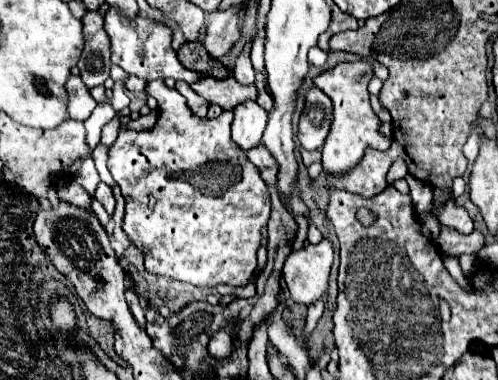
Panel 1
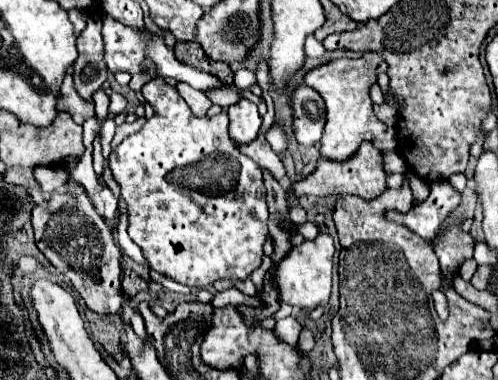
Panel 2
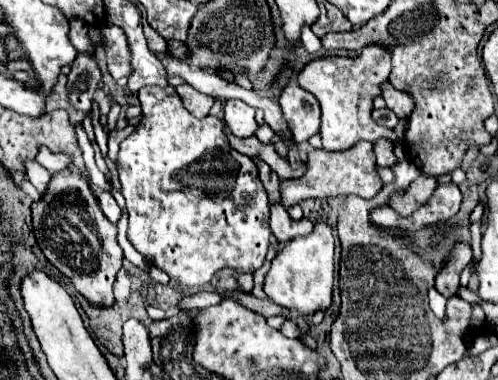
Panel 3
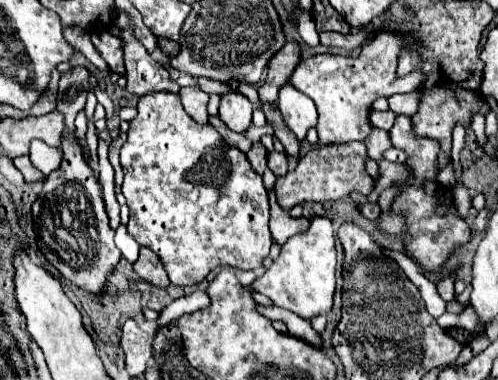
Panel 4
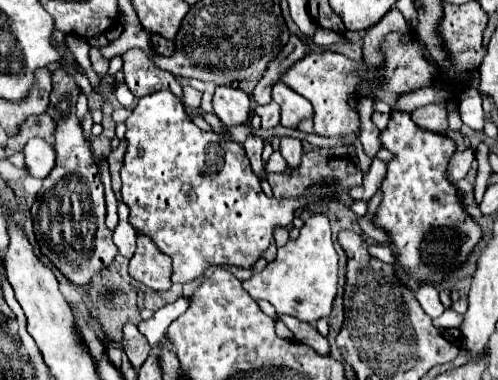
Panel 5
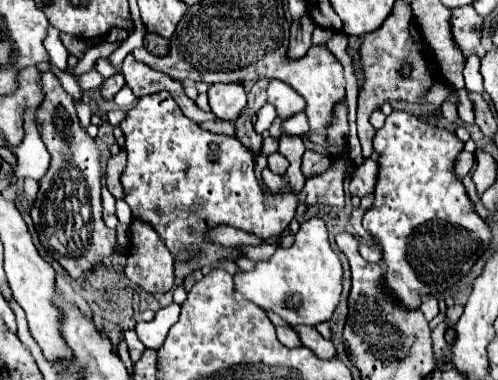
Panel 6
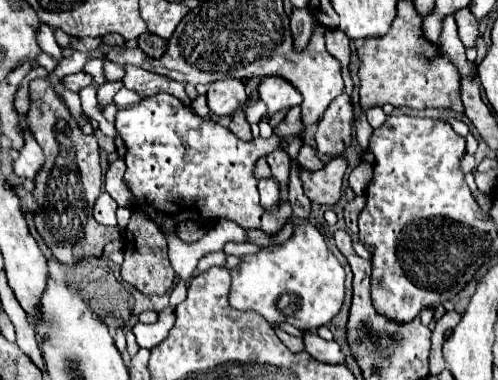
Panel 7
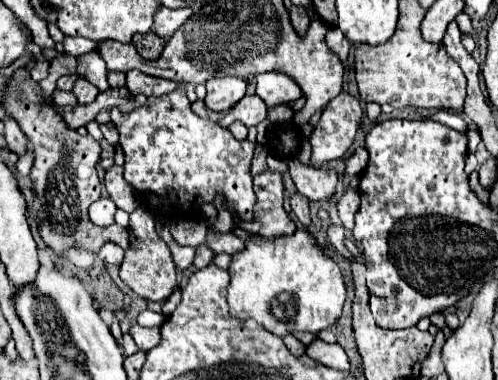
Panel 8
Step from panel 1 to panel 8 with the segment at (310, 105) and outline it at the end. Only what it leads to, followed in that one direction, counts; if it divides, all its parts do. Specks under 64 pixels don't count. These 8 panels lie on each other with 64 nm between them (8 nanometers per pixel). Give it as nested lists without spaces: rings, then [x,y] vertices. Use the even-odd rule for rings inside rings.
[[[266,72],[256,76],[256,94],[266,102],[268,108],[274,108],[296,102],[302,96],[302,90],[290,76],[282,76],[280,72]]]

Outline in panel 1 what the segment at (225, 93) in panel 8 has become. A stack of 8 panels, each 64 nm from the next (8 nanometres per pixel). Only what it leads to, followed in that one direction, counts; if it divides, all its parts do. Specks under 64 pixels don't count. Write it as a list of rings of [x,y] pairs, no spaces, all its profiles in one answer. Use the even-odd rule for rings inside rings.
[[[244,102],[234,108],[232,122],[232,140],[248,152],[262,144],[262,134],[268,124],[268,112],[260,108],[256,102]]]

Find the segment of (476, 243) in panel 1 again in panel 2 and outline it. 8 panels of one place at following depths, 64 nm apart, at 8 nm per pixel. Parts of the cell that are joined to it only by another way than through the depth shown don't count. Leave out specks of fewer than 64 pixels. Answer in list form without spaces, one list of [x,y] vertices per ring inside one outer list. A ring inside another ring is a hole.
[[[448,228],[436,242],[434,252],[440,260],[444,272],[444,287],[453,286],[455,272],[459,271],[462,260],[472,258],[476,238],[472,234],[464,234],[460,228]]]

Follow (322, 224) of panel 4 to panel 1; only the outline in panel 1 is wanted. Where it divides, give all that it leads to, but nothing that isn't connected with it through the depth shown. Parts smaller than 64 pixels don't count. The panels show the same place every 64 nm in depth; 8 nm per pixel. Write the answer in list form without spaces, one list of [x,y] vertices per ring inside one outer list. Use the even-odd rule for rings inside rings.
[[[324,238],[320,244],[310,244],[286,258],[282,272],[288,294],[294,302],[312,304],[326,294],[332,254],[332,244]]]

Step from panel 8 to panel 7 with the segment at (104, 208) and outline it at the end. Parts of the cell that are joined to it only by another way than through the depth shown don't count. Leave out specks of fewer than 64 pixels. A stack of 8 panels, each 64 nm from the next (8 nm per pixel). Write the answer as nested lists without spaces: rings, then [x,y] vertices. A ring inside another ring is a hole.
[[[106,192],[100,194],[100,198],[96,200],[94,206],[94,218],[104,224],[104,226],[116,226],[116,208],[118,204],[112,200],[112,196],[108,196]]]

